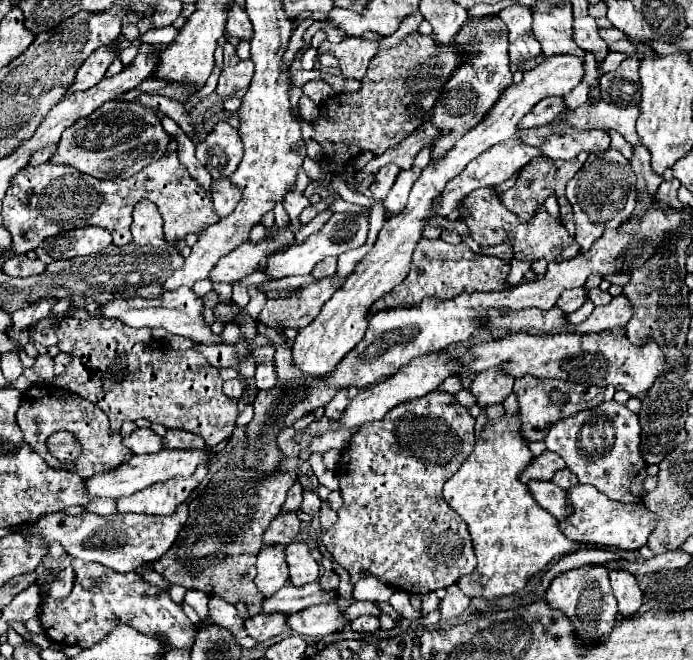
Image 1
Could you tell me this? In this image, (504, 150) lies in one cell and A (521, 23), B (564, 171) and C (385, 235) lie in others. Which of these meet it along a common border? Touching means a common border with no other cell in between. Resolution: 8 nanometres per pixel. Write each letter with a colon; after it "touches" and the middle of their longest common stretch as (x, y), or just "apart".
A: apart
B: touches (529, 161)
C: touches (464, 168)

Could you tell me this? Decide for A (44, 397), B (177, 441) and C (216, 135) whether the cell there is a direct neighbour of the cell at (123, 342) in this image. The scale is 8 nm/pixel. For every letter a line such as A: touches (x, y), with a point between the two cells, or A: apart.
A: touches (90, 401)
B: touches (192, 433)
C: apart

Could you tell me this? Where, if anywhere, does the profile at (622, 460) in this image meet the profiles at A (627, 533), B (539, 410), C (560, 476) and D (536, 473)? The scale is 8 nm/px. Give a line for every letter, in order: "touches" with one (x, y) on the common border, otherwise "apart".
A: touches (604, 493)
B: touches (574, 414)
C: touches (572, 473)
D: touches (558, 455)

